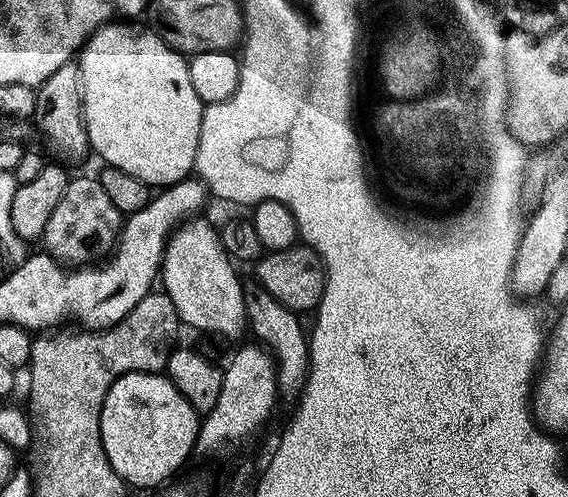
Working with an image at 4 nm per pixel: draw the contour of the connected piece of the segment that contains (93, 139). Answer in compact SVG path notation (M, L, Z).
M112 20L106 26L99 27L86 42L83 43L77 54L79 63L79 81L82 85L82 123L86 127L87 140L90 149L100 154L104 158L108 167L115 167L121 172L128 173L150 188L166 188L179 182L182 178L188 177L194 171L195 157L197 156L197 144L201 136L201 120L205 103L197 96L197 91L193 88L193 80L189 80L188 59L179 51L159 37L154 29L146 30L143 26L131 26L127 20Z

